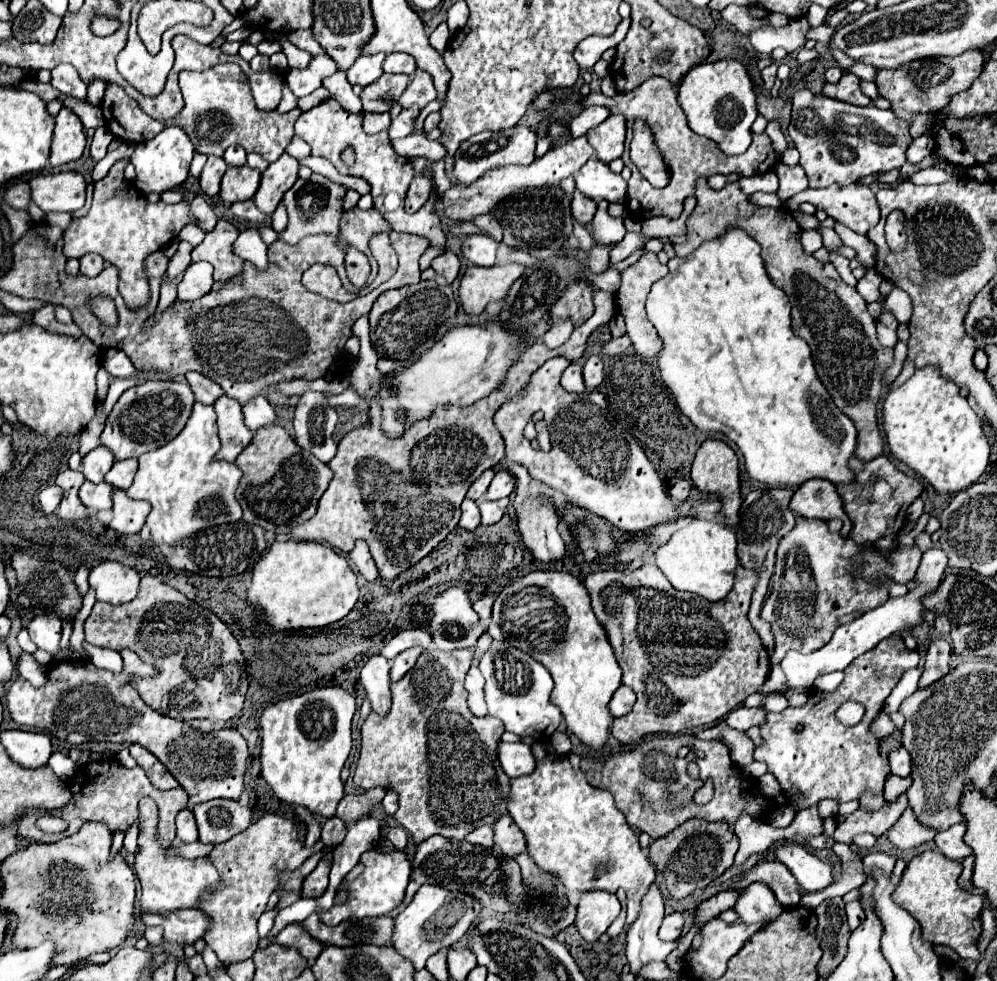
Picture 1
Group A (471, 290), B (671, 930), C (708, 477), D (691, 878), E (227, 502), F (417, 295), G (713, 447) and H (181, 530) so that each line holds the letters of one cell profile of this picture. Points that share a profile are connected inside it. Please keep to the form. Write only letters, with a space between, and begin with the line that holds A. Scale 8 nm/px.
A
B
C G
D
E H
F

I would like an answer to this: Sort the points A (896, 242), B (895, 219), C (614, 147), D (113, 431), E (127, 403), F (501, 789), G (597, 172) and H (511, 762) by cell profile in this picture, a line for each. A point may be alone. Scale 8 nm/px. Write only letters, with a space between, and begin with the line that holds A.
A B
C
D E
F
G
H

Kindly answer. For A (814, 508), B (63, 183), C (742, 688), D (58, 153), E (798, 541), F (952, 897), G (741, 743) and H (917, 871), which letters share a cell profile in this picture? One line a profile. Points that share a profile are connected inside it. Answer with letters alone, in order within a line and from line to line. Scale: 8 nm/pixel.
A
B
C
D
E
F H
G

